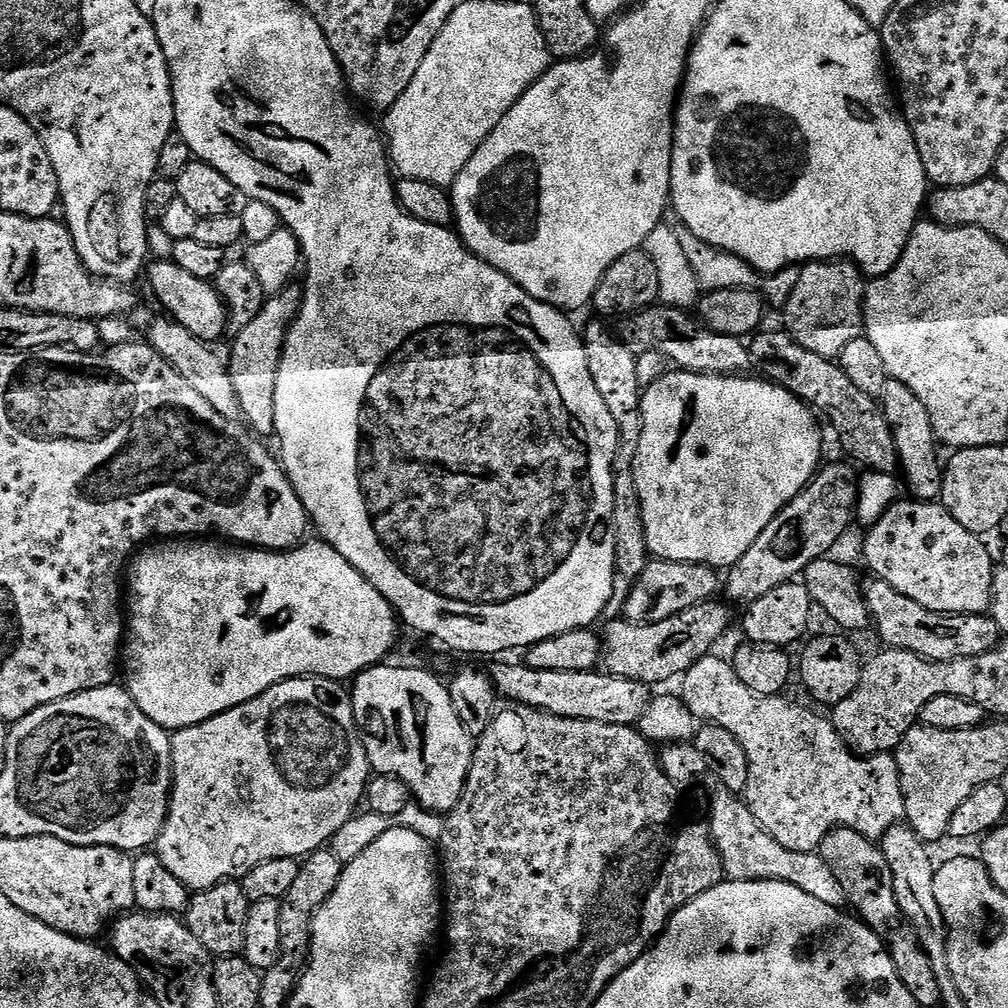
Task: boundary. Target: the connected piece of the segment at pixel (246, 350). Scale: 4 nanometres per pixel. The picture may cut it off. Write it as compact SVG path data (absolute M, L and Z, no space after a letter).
M280 300L277 304L270 305L268 313L265 316L254 317L237 334L236 341L232 344L230 371L234 390L238 394L240 414L243 423L260 438L271 437L276 430L274 422L276 379L280 369L280 359L284 353L286 329L291 325L297 311L297 301Z

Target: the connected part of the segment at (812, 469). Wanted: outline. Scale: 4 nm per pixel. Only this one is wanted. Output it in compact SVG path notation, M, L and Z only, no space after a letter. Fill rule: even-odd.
M670 370L658 382L643 389L640 398L640 417L642 418L642 438L638 442L636 460L632 463L634 486L638 490L640 509L646 530L649 553L658 560L673 560L687 564L707 564L709 568L727 570L754 546L758 534L770 526L770 522L805 486L810 483L821 467L820 428L813 409L799 400L793 392L787 392L780 384L773 384L767 378L751 380L751 375L707 376L705 372L685 372Z

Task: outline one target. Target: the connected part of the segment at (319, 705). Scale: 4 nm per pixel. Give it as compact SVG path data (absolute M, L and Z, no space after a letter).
M283 680L280 684L270 686L270 690L266 690L258 698L242 706L234 706L201 724L181 728L172 736L172 791L168 801L168 817L164 829L160 831L160 839L154 845L154 851L159 856L162 866L166 866L166 870L170 870L170 874L174 874L174 878L178 878L178 882L182 882L193 893L213 888L215 884L239 881L262 862L270 862L274 858L295 860L325 847L332 836L338 834L342 826L346 826L348 819L357 815L368 791L369 779L368 755L364 749L360 729L356 727L349 689L343 683L334 680Z

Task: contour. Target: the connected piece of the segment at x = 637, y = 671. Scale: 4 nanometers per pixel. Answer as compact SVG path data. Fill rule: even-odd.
M713 598L704 604L690 606L690 610L682 610L682 614L662 618L662 622L653 624L635 624L633 620L623 618L610 621L602 631L603 667L609 676L630 678L649 686L683 677L684 672L694 666L694 662L715 649L712 647L723 638L732 620L728 613L729 605L719 604L718 601Z

